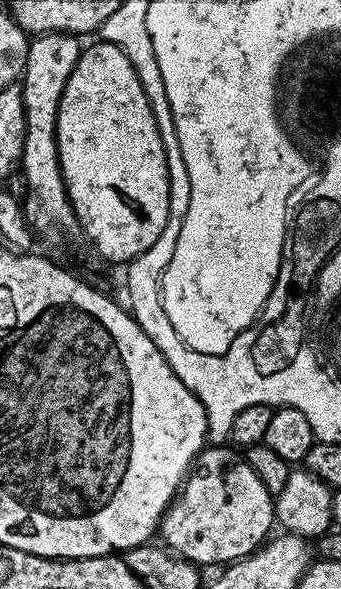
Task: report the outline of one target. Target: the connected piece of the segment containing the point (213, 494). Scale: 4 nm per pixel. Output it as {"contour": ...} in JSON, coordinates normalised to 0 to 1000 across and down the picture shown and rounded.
{"contour":[[[674,759],[595,761],[475,876],[472,917],[522,944],[584,963],[651,963],[736,944],[809,891],[804,844],[762,820],[762,806],[739,800],[718,774],[695,776],[683,766]]]}

